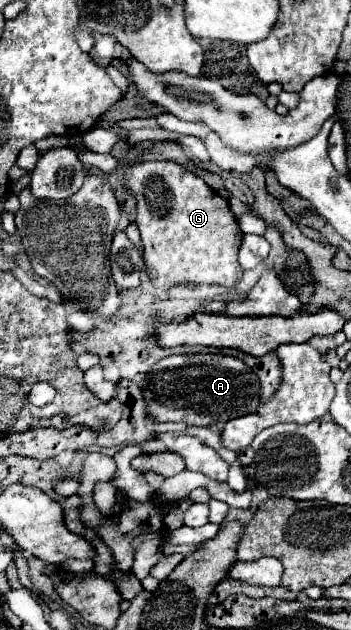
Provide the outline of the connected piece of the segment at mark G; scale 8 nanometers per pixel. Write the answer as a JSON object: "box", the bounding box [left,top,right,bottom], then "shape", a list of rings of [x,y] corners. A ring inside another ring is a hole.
{"box":[78,151,242,287],"shape":[[[78,151],[80,161],[88,165],[96,165],[104,173],[116,171],[118,165],[122,167],[122,185],[126,193],[136,197],[136,225],[144,243],[146,267],[148,275],[156,287],[172,287],[182,281],[192,281],[196,285],[202,283],[218,283],[224,287],[234,287],[242,277],[242,267],[238,263],[238,249],[242,243],[242,231],[236,223],[234,213],[226,199],[222,199],[214,189],[210,189],[198,175],[188,171],[184,165],[174,161],[148,161],[148,163],[126,163],[110,153],[92,153],[92,151]]]}

